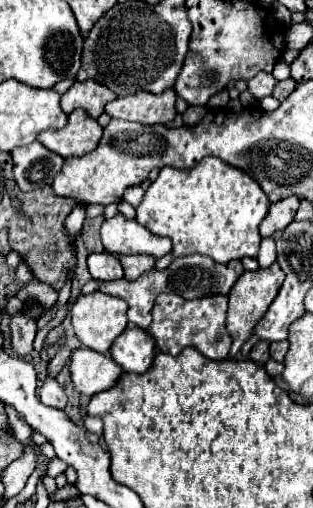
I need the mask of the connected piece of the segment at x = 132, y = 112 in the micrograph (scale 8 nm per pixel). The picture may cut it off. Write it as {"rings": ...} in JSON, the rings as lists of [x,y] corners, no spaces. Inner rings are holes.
{"rings":[[[168,88],[162,94],[136,92],[124,98],[116,98],[106,106],[106,114],[142,124],[168,124],[176,118],[176,92]]]}

